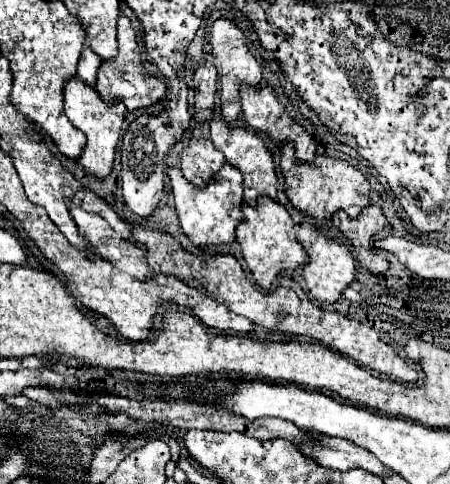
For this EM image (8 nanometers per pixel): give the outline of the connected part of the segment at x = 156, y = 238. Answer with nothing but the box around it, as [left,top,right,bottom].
[73,207,419,383]

